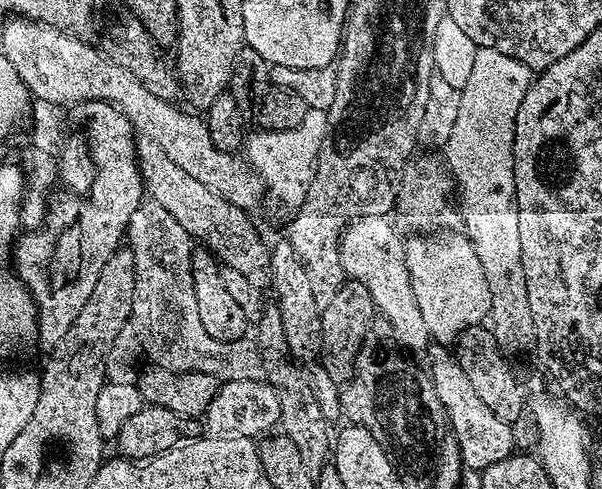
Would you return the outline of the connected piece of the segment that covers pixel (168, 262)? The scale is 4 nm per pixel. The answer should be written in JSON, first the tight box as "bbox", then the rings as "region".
{"bbox":[126,201,257,381],"region":[[[144,201],[140,203],[139,207],[133,213],[133,217],[127,223],[126,230],[131,231],[132,243],[129,243],[129,249],[133,252],[133,261],[135,262],[135,277],[133,280],[133,293],[131,295],[131,307],[135,310],[133,315],[134,326],[137,327],[140,323],[147,323],[147,340],[141,343],[142,350],[147,351],[147,355],[152,364],[157,367],[164,367],[170,371],[204,371],[207,375],[213,375],[218,377],[220,380],[226,381],[228,379],[250,379],[252,378],[253,369],[257,367],[257,347],[254,342],[247,343],[248,341],[240,341],[238,343],[222,343],[217,341],[213,337],[209,337],[209,333],[205,333],[205,329],[201,325],[201,316],[197,314],[197,297],[193,293],[193,277],[187,279],[187,270],[191,268],[191,252],[193,250],[192,237],[181,229],[181,225],[177,223],[176,218],[163,209],[161,205],[152,201]]]}

